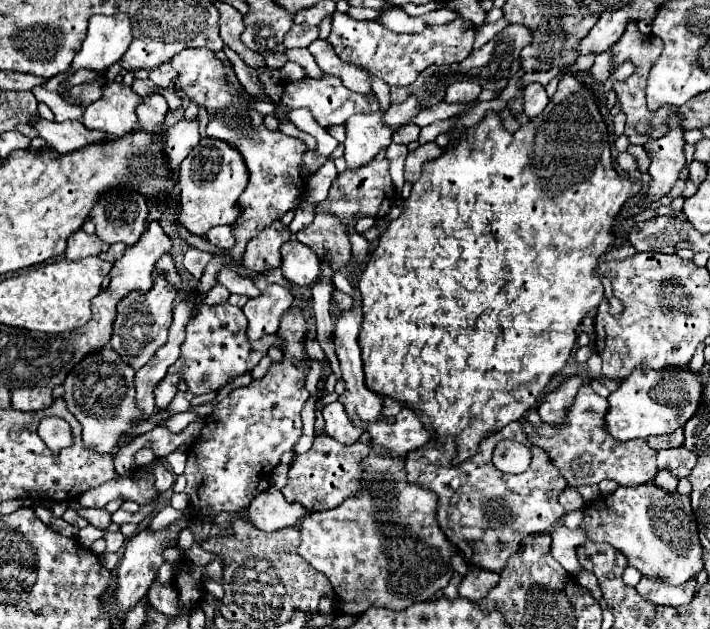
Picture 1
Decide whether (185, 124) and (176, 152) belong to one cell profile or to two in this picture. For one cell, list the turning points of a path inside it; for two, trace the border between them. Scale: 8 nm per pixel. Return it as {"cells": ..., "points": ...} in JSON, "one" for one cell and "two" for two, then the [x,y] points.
{"cells":"one","points":[[179,138]]}

